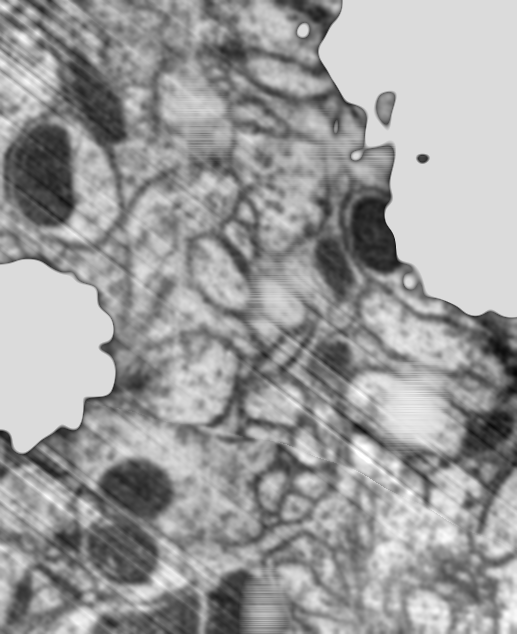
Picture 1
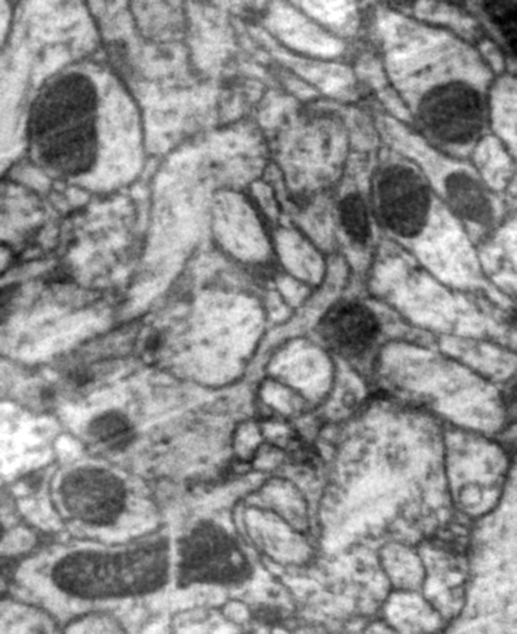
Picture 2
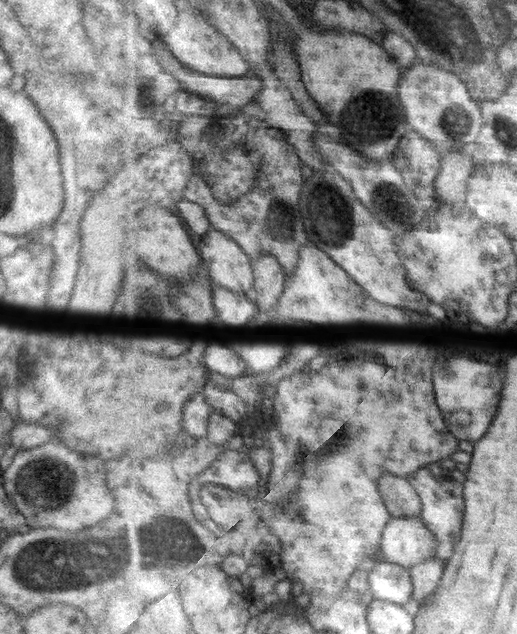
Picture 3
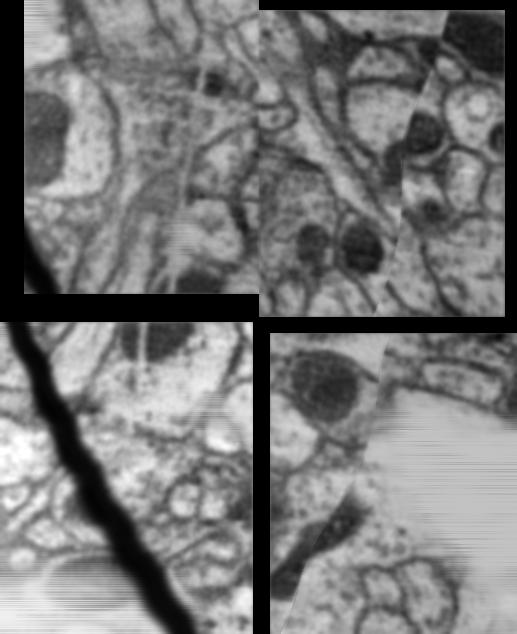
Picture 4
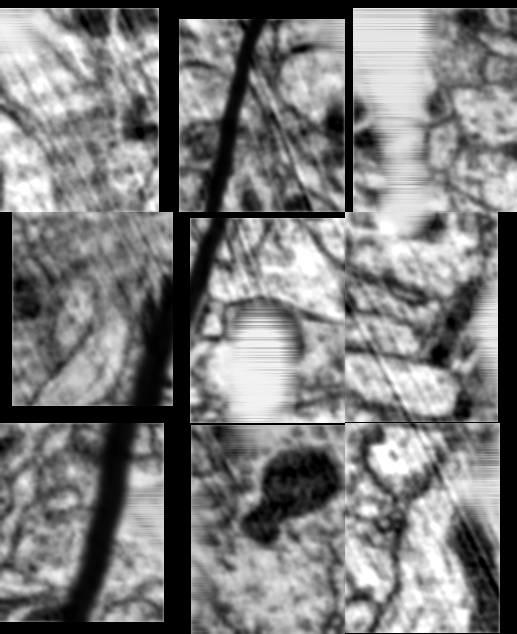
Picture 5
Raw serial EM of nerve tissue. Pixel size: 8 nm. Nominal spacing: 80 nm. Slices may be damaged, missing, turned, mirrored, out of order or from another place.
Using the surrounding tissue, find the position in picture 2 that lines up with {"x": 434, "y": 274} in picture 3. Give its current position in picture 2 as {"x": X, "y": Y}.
{"x": 504, "y": 267}

